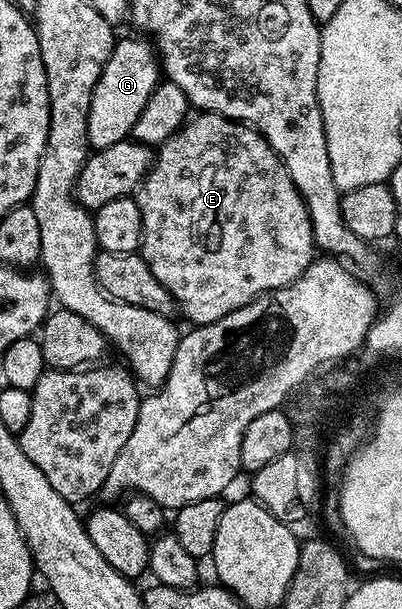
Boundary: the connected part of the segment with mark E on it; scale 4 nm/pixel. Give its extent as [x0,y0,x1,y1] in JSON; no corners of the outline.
[138,111,318,325]

